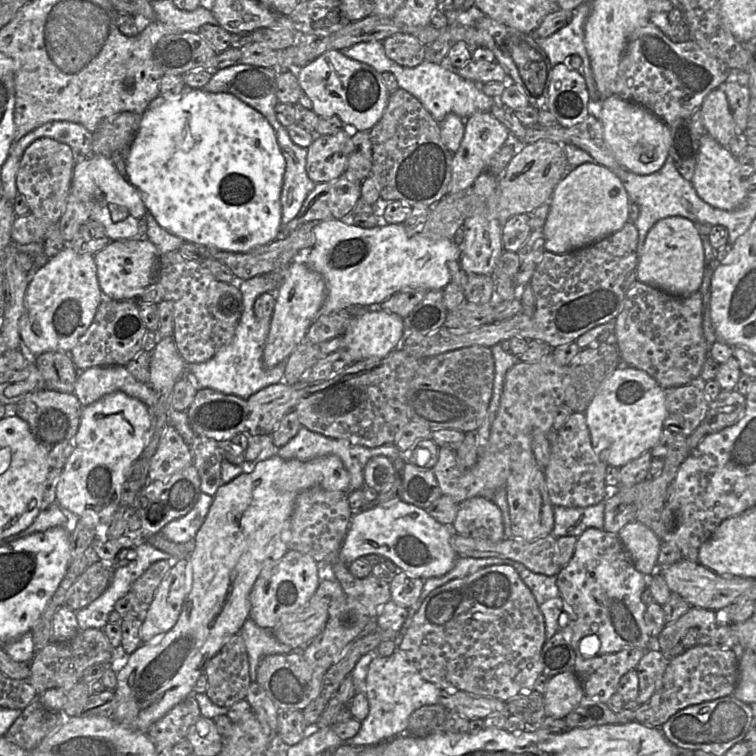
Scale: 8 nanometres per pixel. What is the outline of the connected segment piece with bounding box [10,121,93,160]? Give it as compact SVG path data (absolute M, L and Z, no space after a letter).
M50 121L14 142L10 154L20 159L32 142L44 137L67 144L75 154L76 160L93 153L93 135L84 126L70 121Z

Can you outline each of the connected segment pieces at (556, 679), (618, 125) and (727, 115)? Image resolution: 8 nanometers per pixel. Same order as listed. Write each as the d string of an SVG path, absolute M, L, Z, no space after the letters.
M573 670L551 677L543 695L546 715L565 718L577 707L583 696L582 685Z
M612 94L600 102L600 120L605 142L617 162L626 170L647 175L663 166L669 153L670 130L668 125L651 111Z
M719 88L710 91L705 96L700 111L706 132L727 147L737 134L737 129L725 93Z

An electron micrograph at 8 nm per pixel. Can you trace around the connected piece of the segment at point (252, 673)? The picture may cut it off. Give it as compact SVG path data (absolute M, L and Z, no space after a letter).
M248 617L238 632L246 646L249 676L252 682L257 682L256 671L264 657L274 654L289 654L294 651L289 645L280 642L272 630L259 627Z

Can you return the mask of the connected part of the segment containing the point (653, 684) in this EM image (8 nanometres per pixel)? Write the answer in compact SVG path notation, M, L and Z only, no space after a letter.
M648 650L635 667L639 678L636 700L647 702L660 688L669 661L659 650Z

